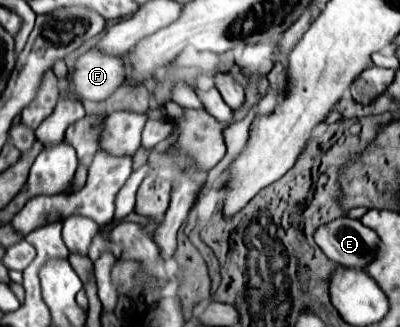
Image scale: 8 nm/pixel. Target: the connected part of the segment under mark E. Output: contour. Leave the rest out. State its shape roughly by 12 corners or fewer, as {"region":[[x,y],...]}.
{"region":[[339,218],[315,230],[315,244],[339,266],[365,270],[377,234]]}

